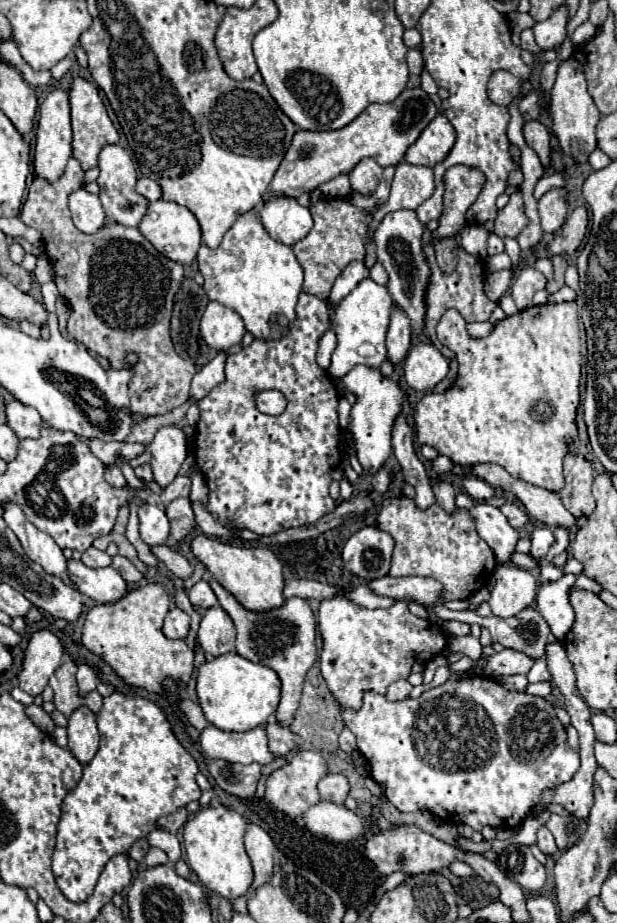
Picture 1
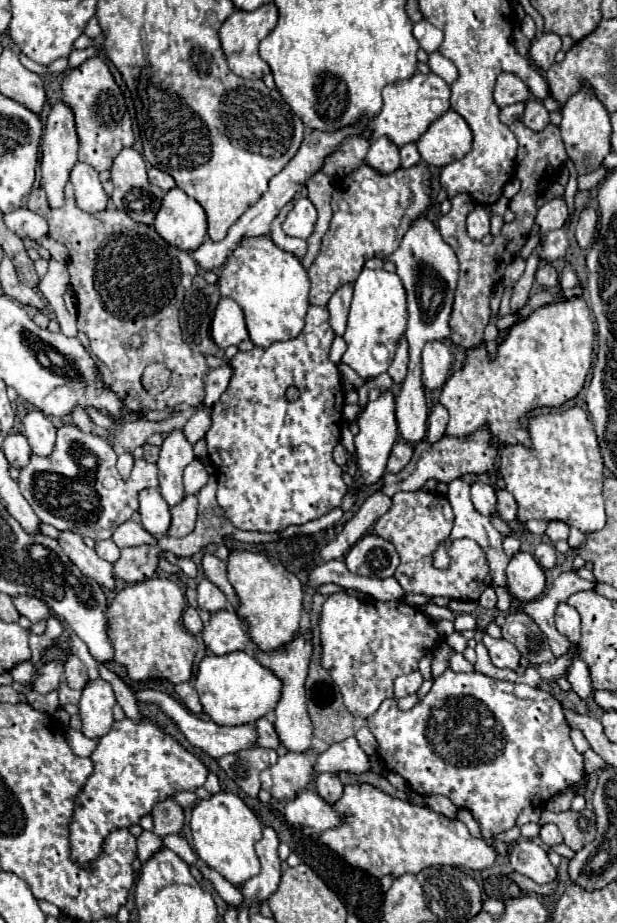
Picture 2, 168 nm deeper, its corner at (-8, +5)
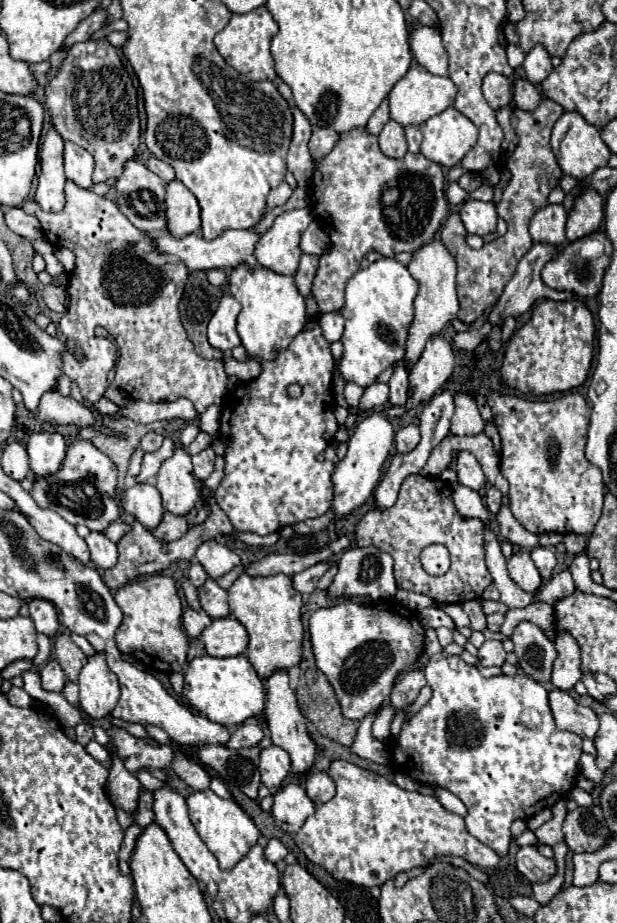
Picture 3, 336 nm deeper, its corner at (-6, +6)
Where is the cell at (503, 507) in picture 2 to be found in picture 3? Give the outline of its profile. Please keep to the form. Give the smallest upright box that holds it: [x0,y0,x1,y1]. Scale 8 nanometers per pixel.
[486,487,502,513]

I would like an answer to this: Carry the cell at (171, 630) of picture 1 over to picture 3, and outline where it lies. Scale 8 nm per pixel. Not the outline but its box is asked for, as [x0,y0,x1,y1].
[182,609,210,639]

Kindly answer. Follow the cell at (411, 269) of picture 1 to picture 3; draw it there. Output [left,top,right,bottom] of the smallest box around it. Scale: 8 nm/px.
[406,239,458,367]

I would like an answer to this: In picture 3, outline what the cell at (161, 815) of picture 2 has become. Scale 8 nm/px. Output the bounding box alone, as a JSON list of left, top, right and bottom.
[132,791,154,827]

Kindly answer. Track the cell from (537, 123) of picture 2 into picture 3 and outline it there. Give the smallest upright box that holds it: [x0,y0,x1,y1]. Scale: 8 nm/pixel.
[514,79,540,111]

